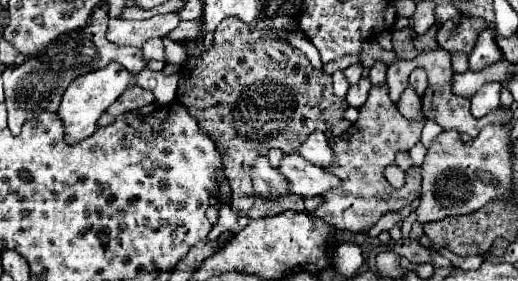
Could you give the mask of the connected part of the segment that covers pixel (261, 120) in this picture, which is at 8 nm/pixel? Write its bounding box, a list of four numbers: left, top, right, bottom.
[178,18,348,216]

